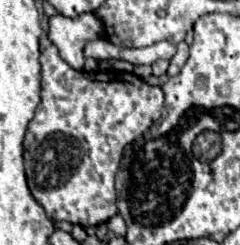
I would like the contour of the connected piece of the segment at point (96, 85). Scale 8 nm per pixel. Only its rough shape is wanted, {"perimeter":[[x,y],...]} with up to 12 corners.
{"perimeter":[[42,49],[24,137],[52,221],[118,213],[128,143],[164,93],[134,73],[76,71]]}

